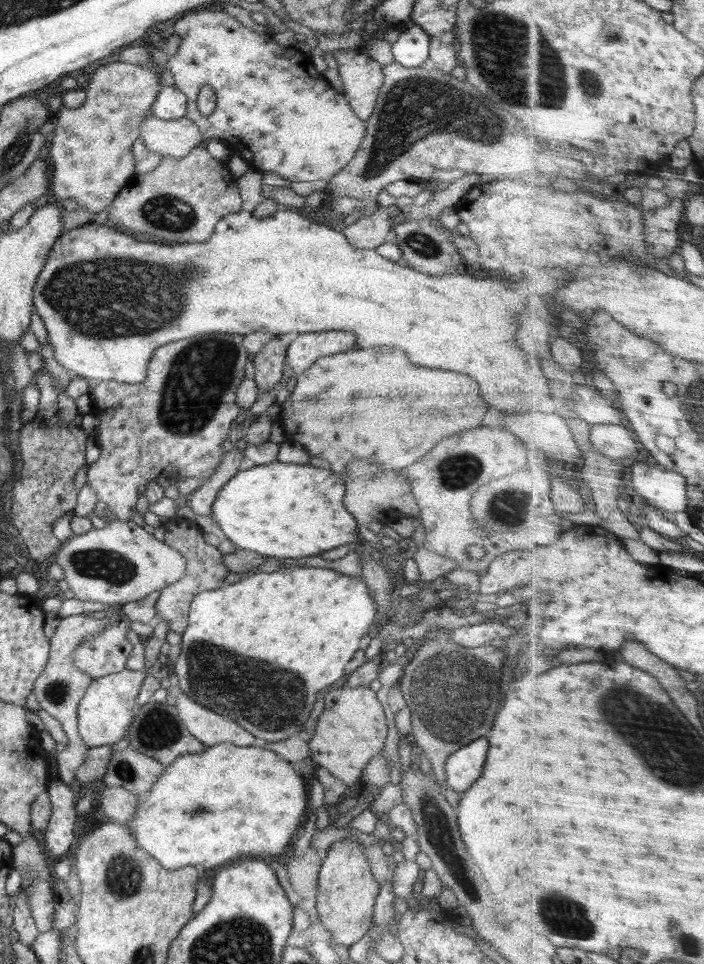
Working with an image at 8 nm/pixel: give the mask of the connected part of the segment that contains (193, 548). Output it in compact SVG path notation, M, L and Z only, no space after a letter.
M164 527L164 542L170 546L170 549L177 551L184 559L186 559L186 572L175 583L165 586L161 590L161 594L156 602L156 620L161 619L168 624L169 632L182 634L188 625L188 617L190 603L194 596L205 590L214 590L221 587L229 574L228 567L222 563L223 554L215 546L207 544L202 538L202 531L198 529L184 530L178 532L178 529L170 531Z

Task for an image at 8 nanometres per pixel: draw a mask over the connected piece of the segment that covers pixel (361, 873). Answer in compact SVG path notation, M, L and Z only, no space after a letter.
M346 838L332 843L320 865L315 895L316 910L321 923L338 944L352 946L367 934L372 923L380 885L374 881L372 868L366 860L364 845Z

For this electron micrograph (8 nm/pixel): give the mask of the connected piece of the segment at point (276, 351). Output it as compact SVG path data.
M280 334L274 336L270 342L264 344L262 349L251 356L254 361L254 382L259 392L266 392L268 388L274 388L282 379L286 351L290 342L297 338L297 334Z

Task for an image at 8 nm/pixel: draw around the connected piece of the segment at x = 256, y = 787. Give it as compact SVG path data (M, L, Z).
M232 743L215 744L212 747L206 747L202 753L182 753L174 760L172 764L165 767L165 771L155 781L152 789L142 797L138 798L138 805L136 805L135 812L131 817L131 825L129 834L134 838L134 842L138 844L138 848L142 848L144 852L148 852L162 868L166 870L176 870L184 866L204 866L205 869L216 868L216 866L228 866L228 860L244 860L246 856L256 856L256 858L274 859L275 854L284 852L286 846L295 840L297 829L302 826L306 820L305 812L308 807L309 794L306 793L304 777L297 774L288 762L281 760L276 753L263 747L254 746L238 746Z

